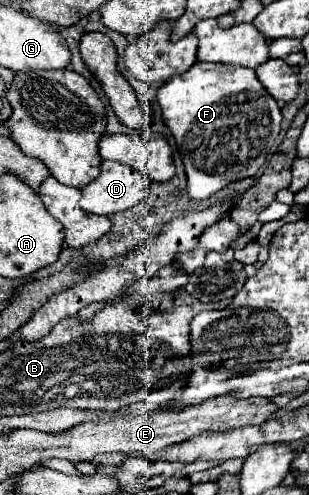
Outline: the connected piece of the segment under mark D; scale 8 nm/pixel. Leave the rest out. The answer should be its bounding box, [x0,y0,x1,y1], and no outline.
[80,162,150,216]

